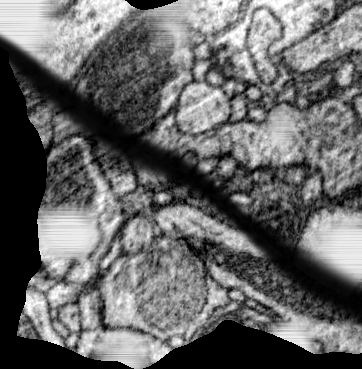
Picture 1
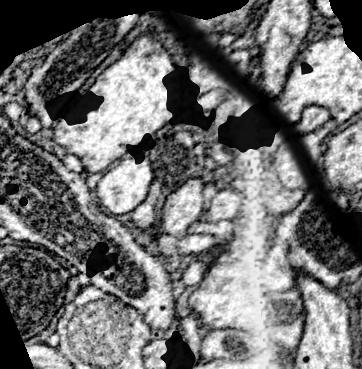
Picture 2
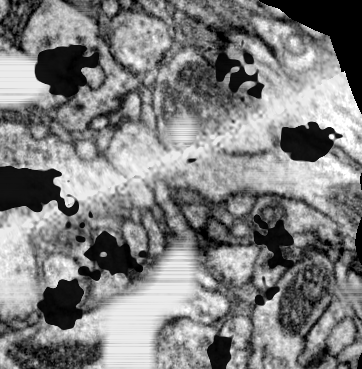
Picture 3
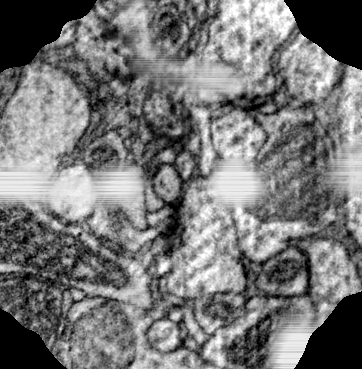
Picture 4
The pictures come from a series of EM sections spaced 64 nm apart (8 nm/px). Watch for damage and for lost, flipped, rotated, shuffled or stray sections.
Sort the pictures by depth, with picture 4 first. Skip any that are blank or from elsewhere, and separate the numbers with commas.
4, 2, 1, 3

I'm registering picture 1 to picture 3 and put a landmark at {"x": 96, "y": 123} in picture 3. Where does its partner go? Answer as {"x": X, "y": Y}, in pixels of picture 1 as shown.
{"x": 246, "y": 88}

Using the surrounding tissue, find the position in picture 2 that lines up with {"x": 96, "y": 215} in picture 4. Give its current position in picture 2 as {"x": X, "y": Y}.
{"x": 140, "y": 215}

